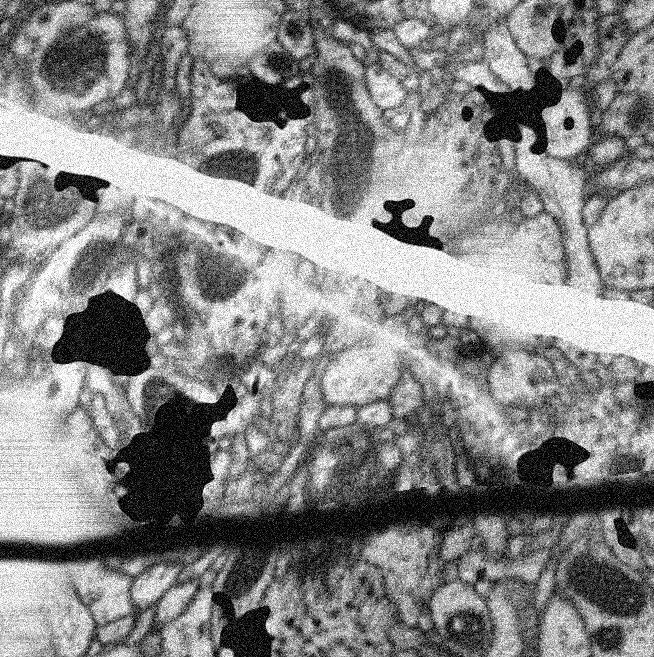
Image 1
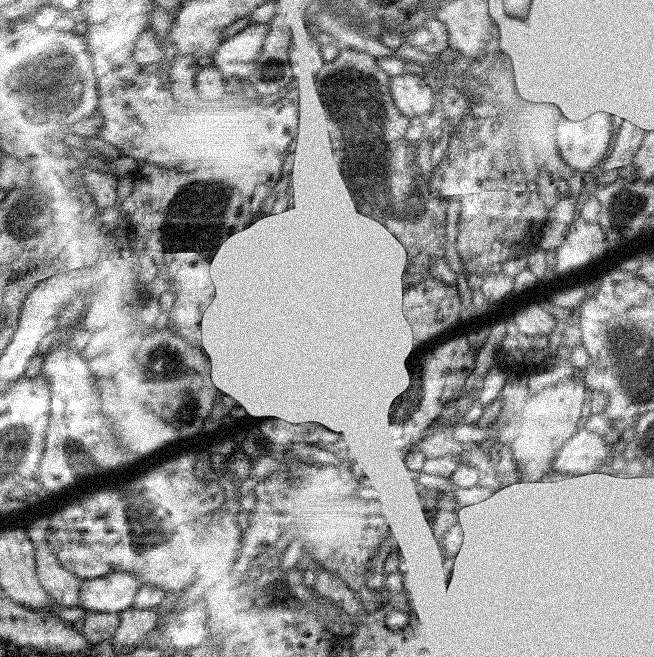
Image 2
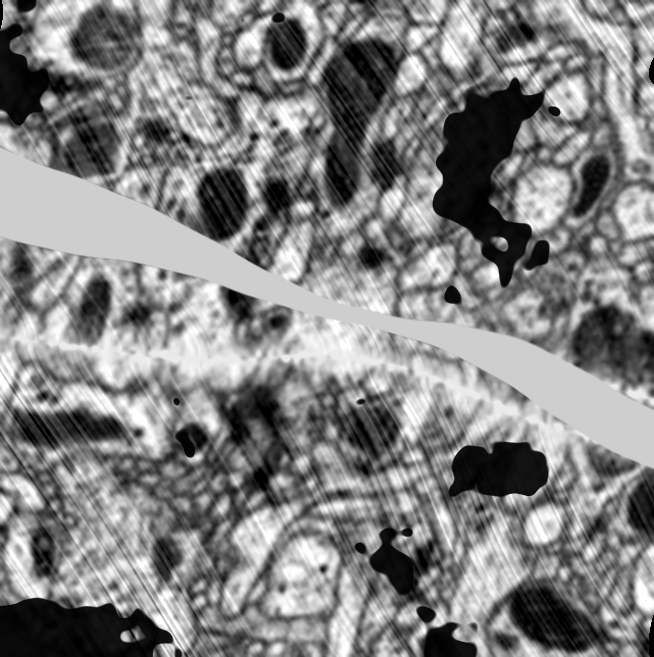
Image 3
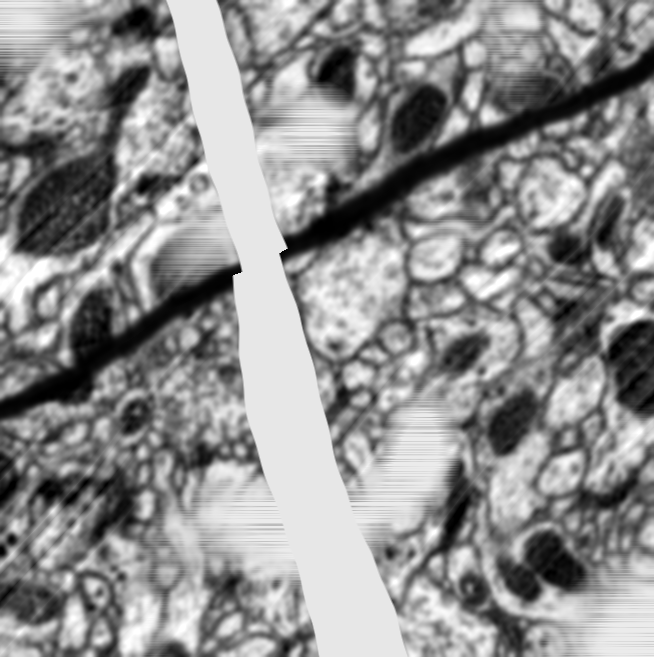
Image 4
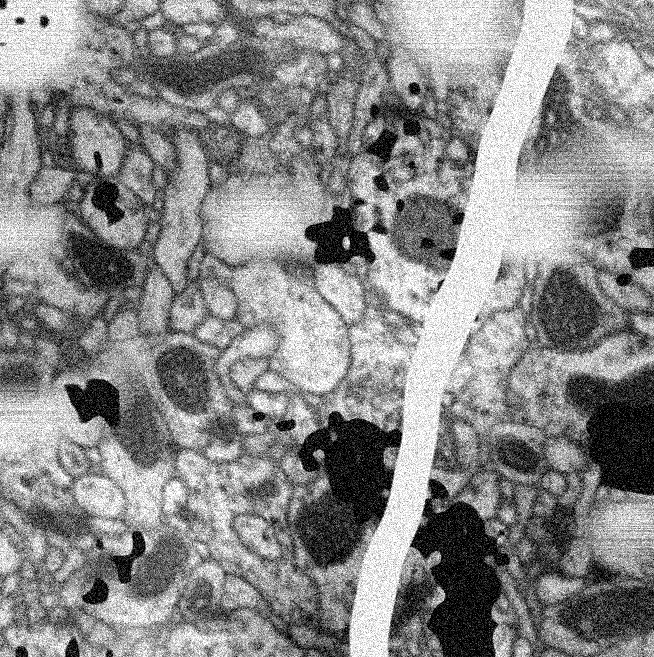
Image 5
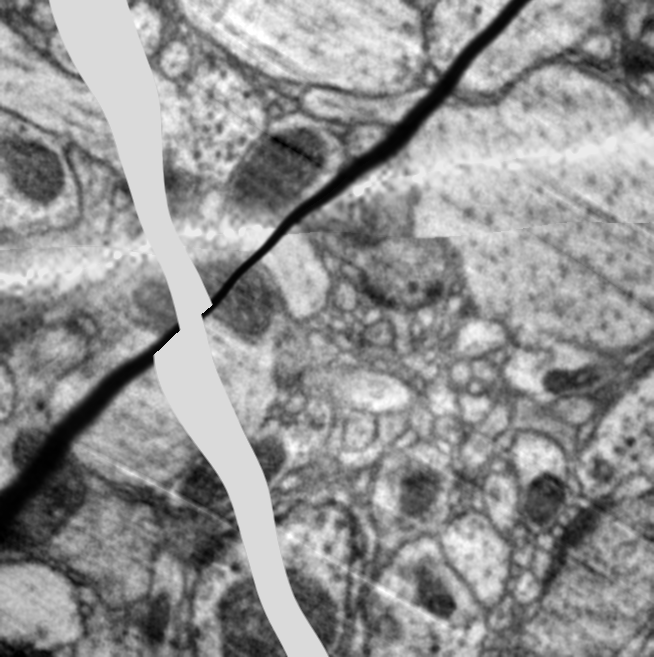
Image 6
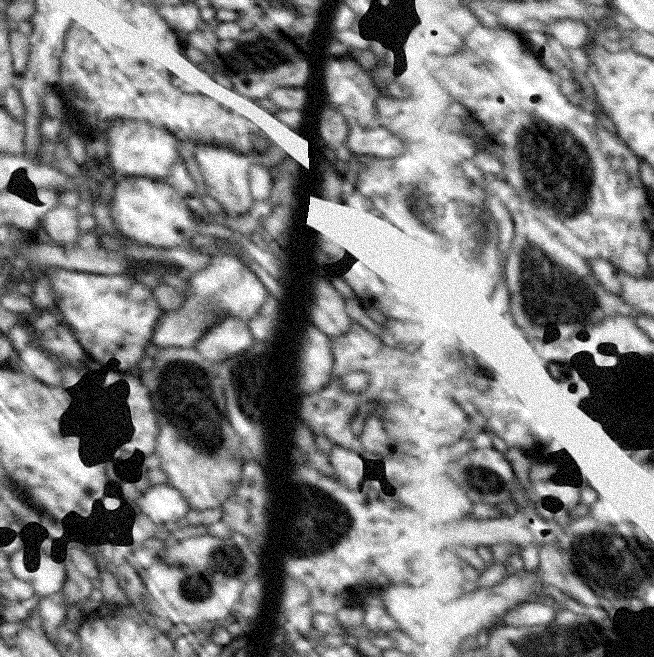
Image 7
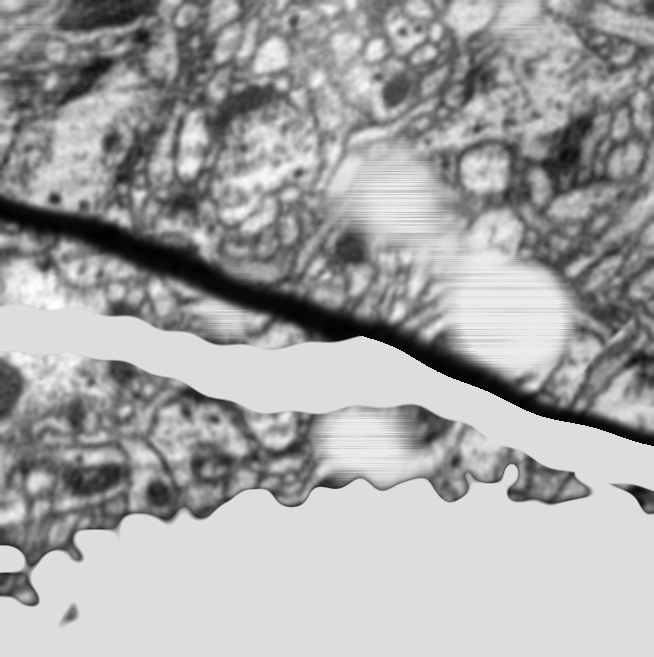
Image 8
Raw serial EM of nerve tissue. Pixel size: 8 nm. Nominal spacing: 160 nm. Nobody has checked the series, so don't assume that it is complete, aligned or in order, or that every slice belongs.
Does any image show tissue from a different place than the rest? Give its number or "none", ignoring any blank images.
6

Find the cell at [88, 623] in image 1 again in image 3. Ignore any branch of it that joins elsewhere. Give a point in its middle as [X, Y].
[33, 548]

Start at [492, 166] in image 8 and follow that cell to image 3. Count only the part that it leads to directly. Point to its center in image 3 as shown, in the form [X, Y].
[568, 99]

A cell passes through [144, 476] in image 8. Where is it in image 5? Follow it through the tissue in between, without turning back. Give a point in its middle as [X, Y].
[480, 500]

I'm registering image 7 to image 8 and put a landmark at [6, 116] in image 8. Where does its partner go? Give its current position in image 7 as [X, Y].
[629, 102]

